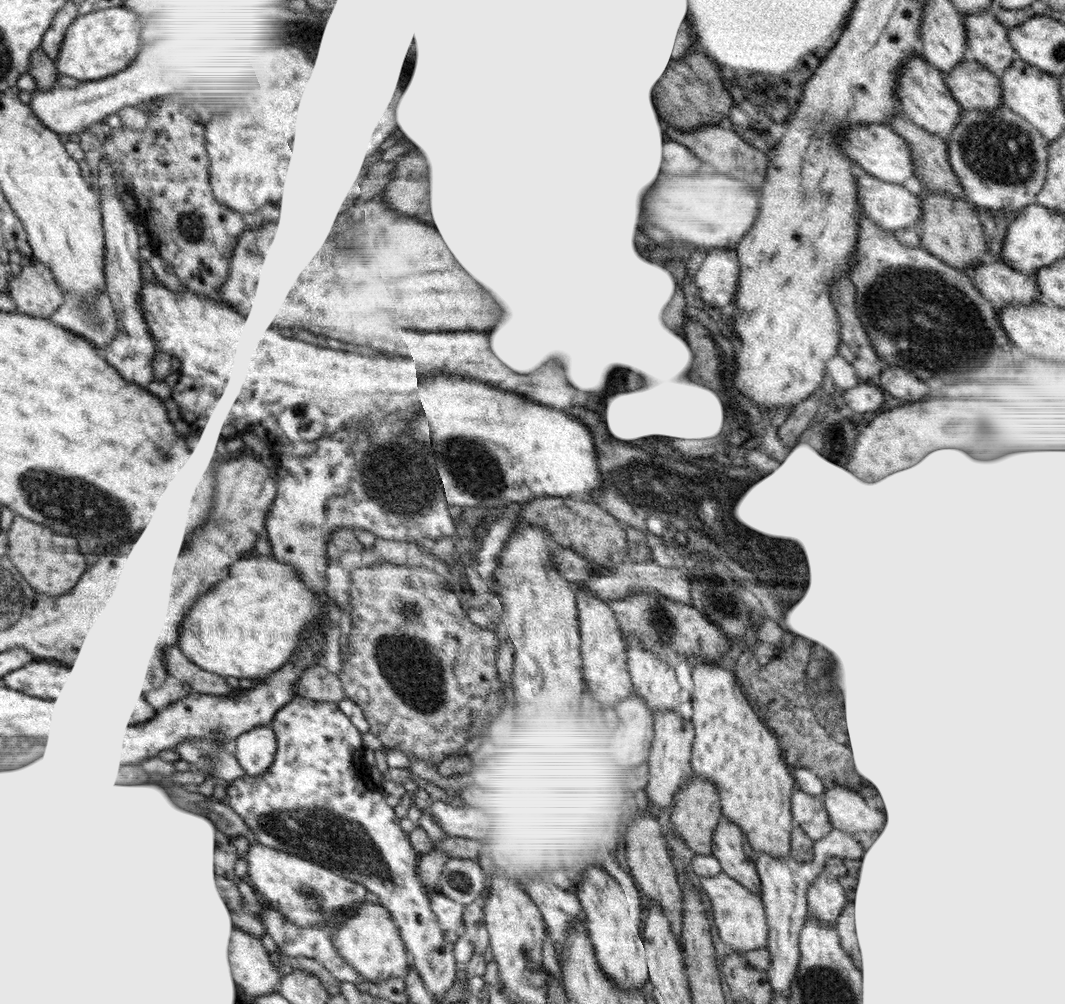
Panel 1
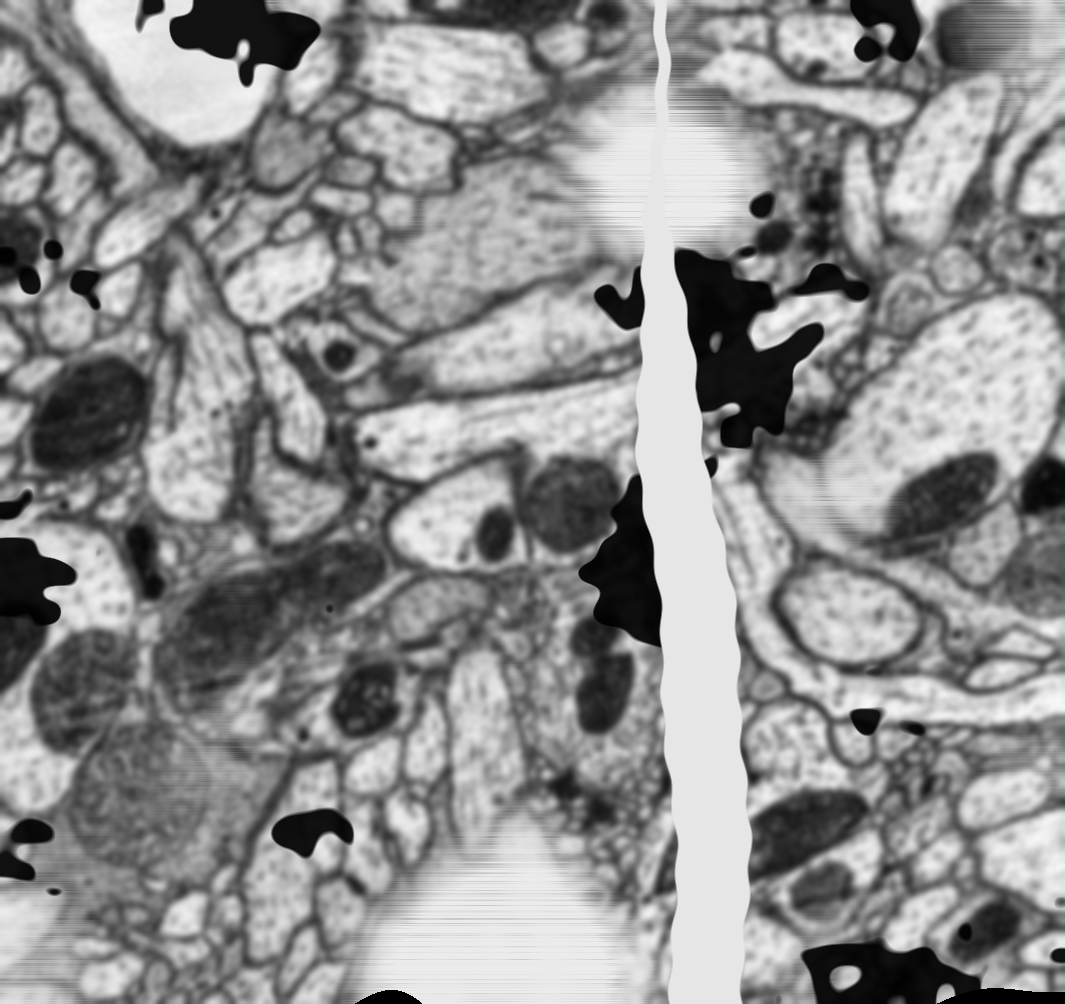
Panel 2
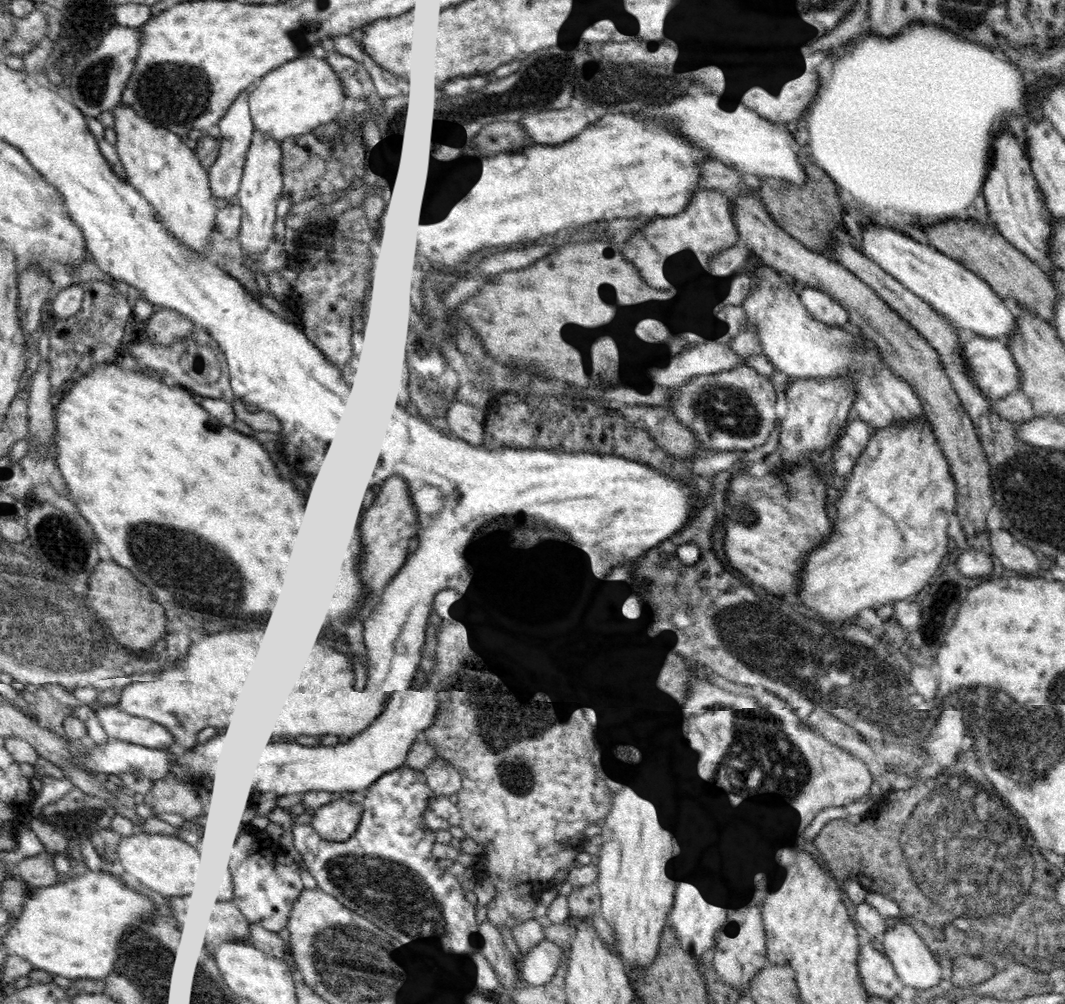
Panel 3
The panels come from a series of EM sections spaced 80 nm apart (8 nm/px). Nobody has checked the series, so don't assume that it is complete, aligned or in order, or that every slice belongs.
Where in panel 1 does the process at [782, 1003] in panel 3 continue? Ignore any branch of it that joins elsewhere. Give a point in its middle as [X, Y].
[696, 812]

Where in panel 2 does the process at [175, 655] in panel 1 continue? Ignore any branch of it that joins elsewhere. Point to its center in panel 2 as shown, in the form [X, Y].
[932, 628]

